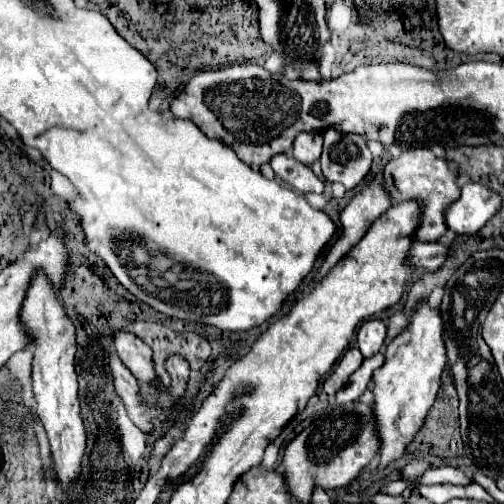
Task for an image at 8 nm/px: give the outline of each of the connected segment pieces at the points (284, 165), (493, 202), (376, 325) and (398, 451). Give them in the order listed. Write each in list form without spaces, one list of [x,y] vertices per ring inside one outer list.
[[[278,154],[270,160],[270,166],[274,170],[274,174],[290,184],[292,188],[296,188],[300,194],[308,194],[308,192],[316,192],[316,194],[322,194],[324,192],[324,182],[318,180],[314,176],[314,172],[300,164],[298,160],[294,160],[290,154]]]
[[[484,184],[462,186],[460,200],[452,202],[446,212],[446,224],[456,234],[476,234],[502,206],[498,192]]]
[[[368,320],[362,324],[362,328],[358,330],[358,348],[360,352],[368,358],[380,352],[382,344],[386,340],[386,324],[382,320]]]
[[[420,302],[410,320],[410,328],[394,338],[386,348],[386,362],[372,376],[372,410],[376,416],[376,434],[380,438],[380,462],[378,470],[384,470],[392,462],[404,456],[406,446],[416,438],[424,426],[424,418],[432,408],[440,376],[446,364],[446,348],[442,342],[442,318],[438,310],[432,310],[426,302]]]

